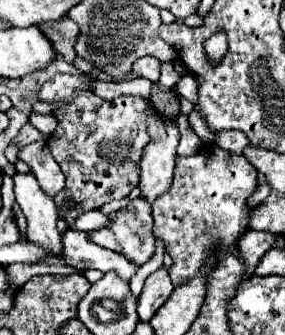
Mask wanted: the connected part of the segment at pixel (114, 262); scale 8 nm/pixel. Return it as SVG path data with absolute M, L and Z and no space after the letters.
M66 230L62 234L62 254L58 256L64 260L66 266L78 272L86 272L90 268L96 268L100 272L114 270L126 282L138 270L138 266L128 262L124 256L90 242L90 232L80 230Z

